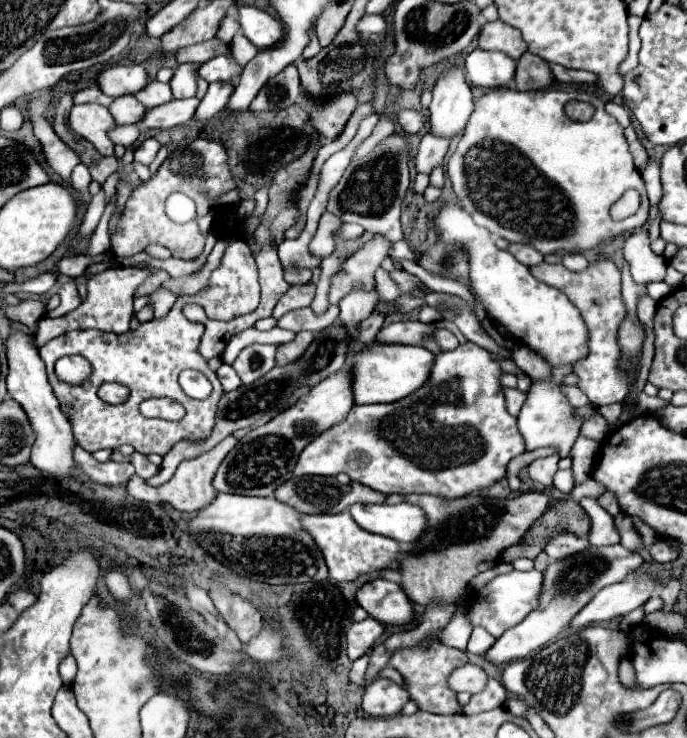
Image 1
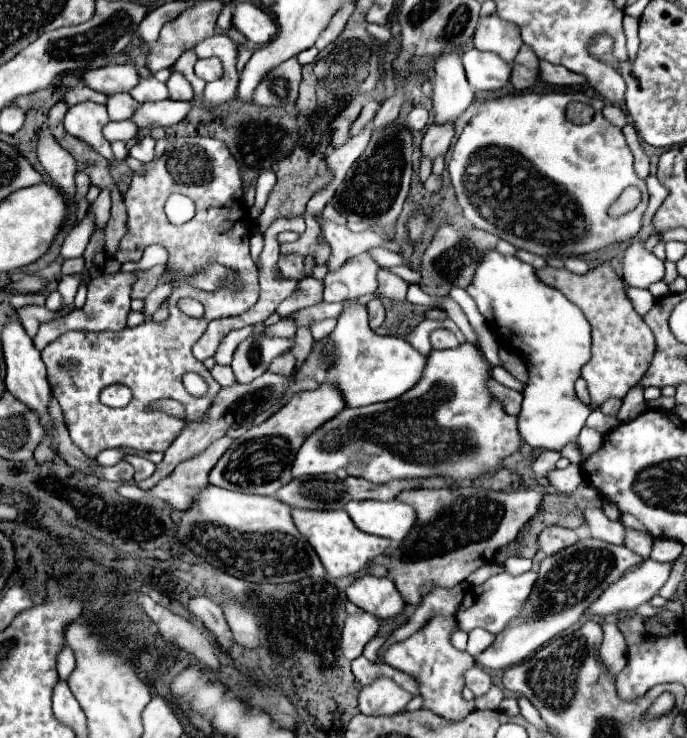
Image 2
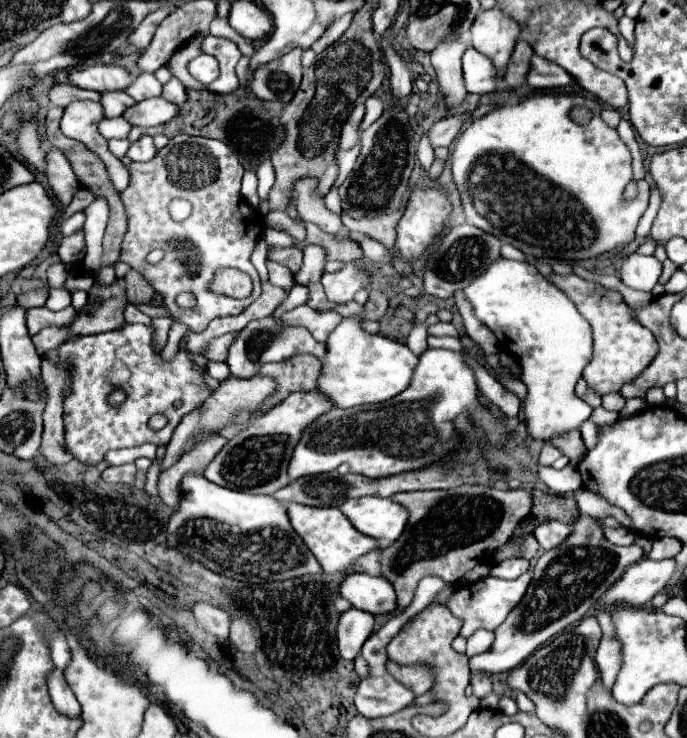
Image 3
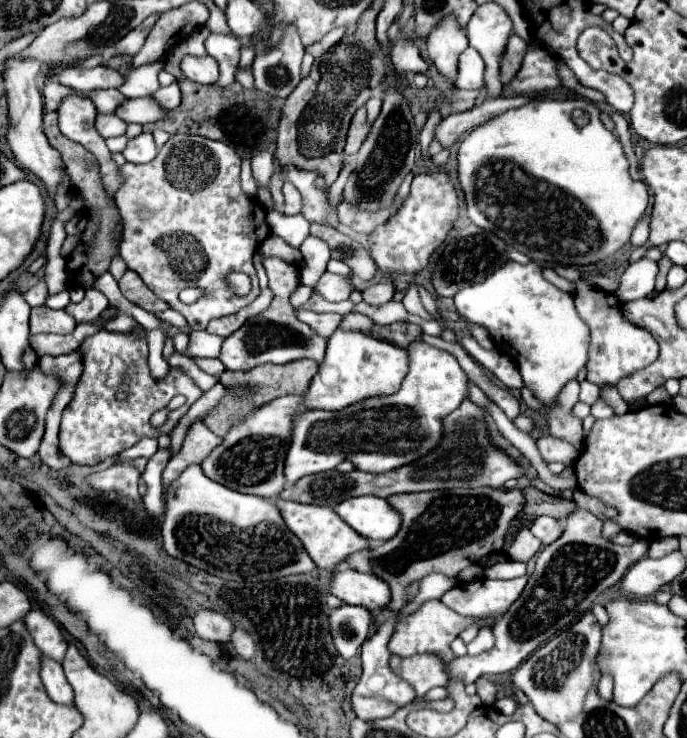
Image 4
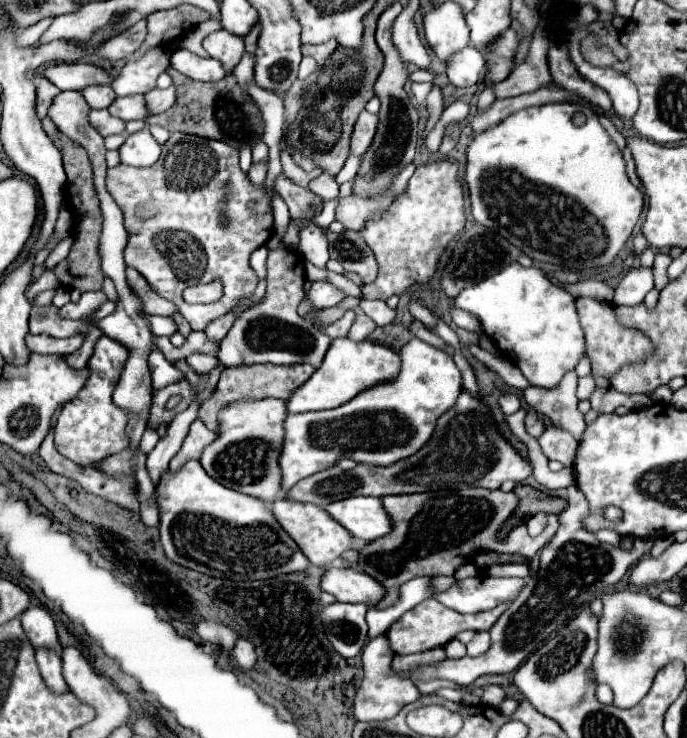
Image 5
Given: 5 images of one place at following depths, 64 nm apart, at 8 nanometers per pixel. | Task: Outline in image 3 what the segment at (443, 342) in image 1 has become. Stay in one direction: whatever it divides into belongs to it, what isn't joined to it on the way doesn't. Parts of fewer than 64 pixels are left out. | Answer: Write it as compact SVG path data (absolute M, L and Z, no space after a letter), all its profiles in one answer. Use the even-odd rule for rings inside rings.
M428 336L428 346L430 348L446 348L446 350L454 350L454 352L464 352L464 346L460 342L460 338L452 338L452 336Z

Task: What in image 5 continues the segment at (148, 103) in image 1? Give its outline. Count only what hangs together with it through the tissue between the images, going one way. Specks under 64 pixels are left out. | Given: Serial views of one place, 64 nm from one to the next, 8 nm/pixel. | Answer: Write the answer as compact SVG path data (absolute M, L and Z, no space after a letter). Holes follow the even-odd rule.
M150 48L140 60L128 60L110 86L116 96L146 94L156 86L156 78L168 66L168 52L164 48Z

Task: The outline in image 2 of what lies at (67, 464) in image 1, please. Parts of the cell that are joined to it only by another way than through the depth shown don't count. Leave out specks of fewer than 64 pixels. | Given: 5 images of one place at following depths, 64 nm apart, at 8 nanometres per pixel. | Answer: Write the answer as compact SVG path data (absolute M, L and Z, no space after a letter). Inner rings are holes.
M10 318L2 330L2 348L4 348L4 362L6 362L6 388L12 392L18 400L22 400L28 408L36 410L40 414L40 422L44 430L50 426L46 416L46 406L50 400L48 380L46 380L46 366L40 358L40 352L34 348L32 338L24 332L24 326L18 318ZM44 438L40 442L40 446L36 448L36 454L34 454L36 462L52 462L54 460L54 452L52 452L52 442L48 438Z

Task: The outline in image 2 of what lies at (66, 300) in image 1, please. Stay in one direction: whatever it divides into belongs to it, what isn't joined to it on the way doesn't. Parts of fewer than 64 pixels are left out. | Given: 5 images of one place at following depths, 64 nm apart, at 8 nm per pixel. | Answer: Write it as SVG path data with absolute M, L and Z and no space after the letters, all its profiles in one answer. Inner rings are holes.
M82 274L63 276L61 280L59 280L57 290L63 298L63 304L60 310L67 307L74 308L74 297L82 280Z

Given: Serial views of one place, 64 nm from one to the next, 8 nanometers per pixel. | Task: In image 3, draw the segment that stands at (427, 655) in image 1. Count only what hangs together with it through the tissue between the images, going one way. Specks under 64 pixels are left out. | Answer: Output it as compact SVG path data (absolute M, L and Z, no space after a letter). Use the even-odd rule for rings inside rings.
M432 602L428 608L424 608L420 614L416 614L416 618L412 622L408 622L388 644L388 658L398 662L398 664L430 664L436 672L436 684L434 684L434 692L436 692L436 700L444 700L448 704L448 712L450 708L454 708L456 704L462 704L458 700L468 700L464 704L472 706L472 700L476 696L466 696L464 690L470 682L470 670L468 668L468 657L462 657L452 650L452 640L458 636L462 624L460 618L452 616L452 612L438 602ZM442 668L442 674L440 674ZM454 692L454 694L452 694Z

